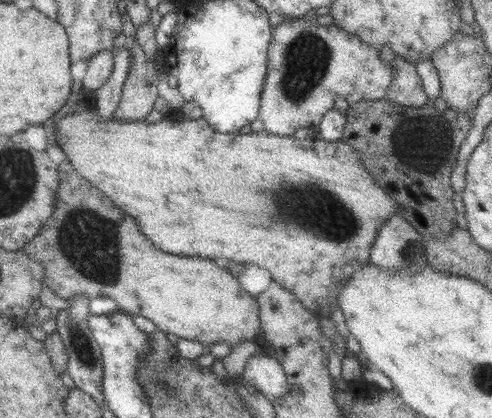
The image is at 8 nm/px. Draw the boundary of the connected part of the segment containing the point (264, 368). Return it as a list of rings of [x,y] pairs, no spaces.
[[[266,354],[248,358],[240,379],[270,400],[278,400],[291,390],[281,365]]]

